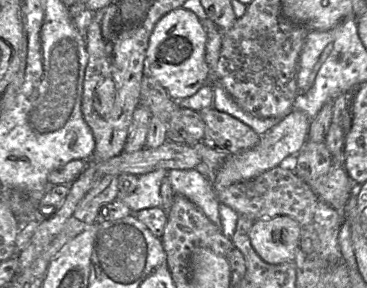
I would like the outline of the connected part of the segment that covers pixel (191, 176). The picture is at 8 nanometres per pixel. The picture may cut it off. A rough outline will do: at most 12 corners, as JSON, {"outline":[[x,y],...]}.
{"outline":[[195,168],[168,170],[174,194],[199,206],[222,231],[220,201]]}

